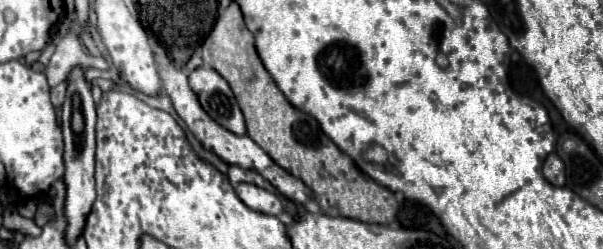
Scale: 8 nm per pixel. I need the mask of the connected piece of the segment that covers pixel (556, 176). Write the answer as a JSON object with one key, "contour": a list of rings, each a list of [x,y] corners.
{"contour":[[[552,152],[552,154],[546,158],[542,172],[544,172],[544,178],[546,178],[550,184],[554,184],[554,186],[564,186],[564,180],[566,180],[566,176],[564,176],[564,164],[562,164],[562,160],[558,158],[558,154]]]}

